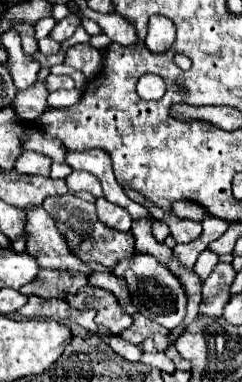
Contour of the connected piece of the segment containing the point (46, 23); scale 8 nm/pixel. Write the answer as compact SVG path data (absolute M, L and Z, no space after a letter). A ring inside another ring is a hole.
M42 18L42 20L38 20L38 22L34 24L34 32L36 32L34 38L36 38L36 40L42 40L44 36L48 36L50 30L54 28L54 24L56 24L54 18Z

